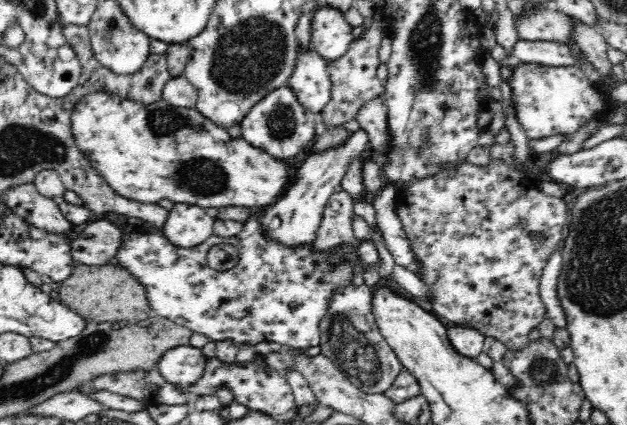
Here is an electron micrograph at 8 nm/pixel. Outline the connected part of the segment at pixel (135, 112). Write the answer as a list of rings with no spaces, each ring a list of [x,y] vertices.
[[[94,92],[94,94],[84,96],[81,102],[78,102],[74,107],[72,116],[70,116],[70,132],[74,133],[78,151],[82,151],[90,159],[90,163],[98,169],[98,173],[104,177],[106,183],[114,188],[114,191],[118,191],[118,194],[130,200],[136,200],[139,203],[158,203],[162,198],[168,198],[168,200],[172,200],[173,202],[196,205],[204,209],[236,205],[238,207],[250,208],[252,211],[264,211],[271,208],[274,202],[278,202],[282,198],[282,194],[284,194],[286,188],[288,188],[288,184],[290,184],[290,180],[292,180],[293,175],[290,174],[290,170],[295,171],[290,164],[286,163],[285,159],[276,159],[270,156],[262,148],[253,147],[242,137],[230,137],[227,128],[218,126],[213,120],[202,115],[198,109],[175,107],[162,98],[152,104],[142,104],[137,101],[120,98],[115,94]]]

